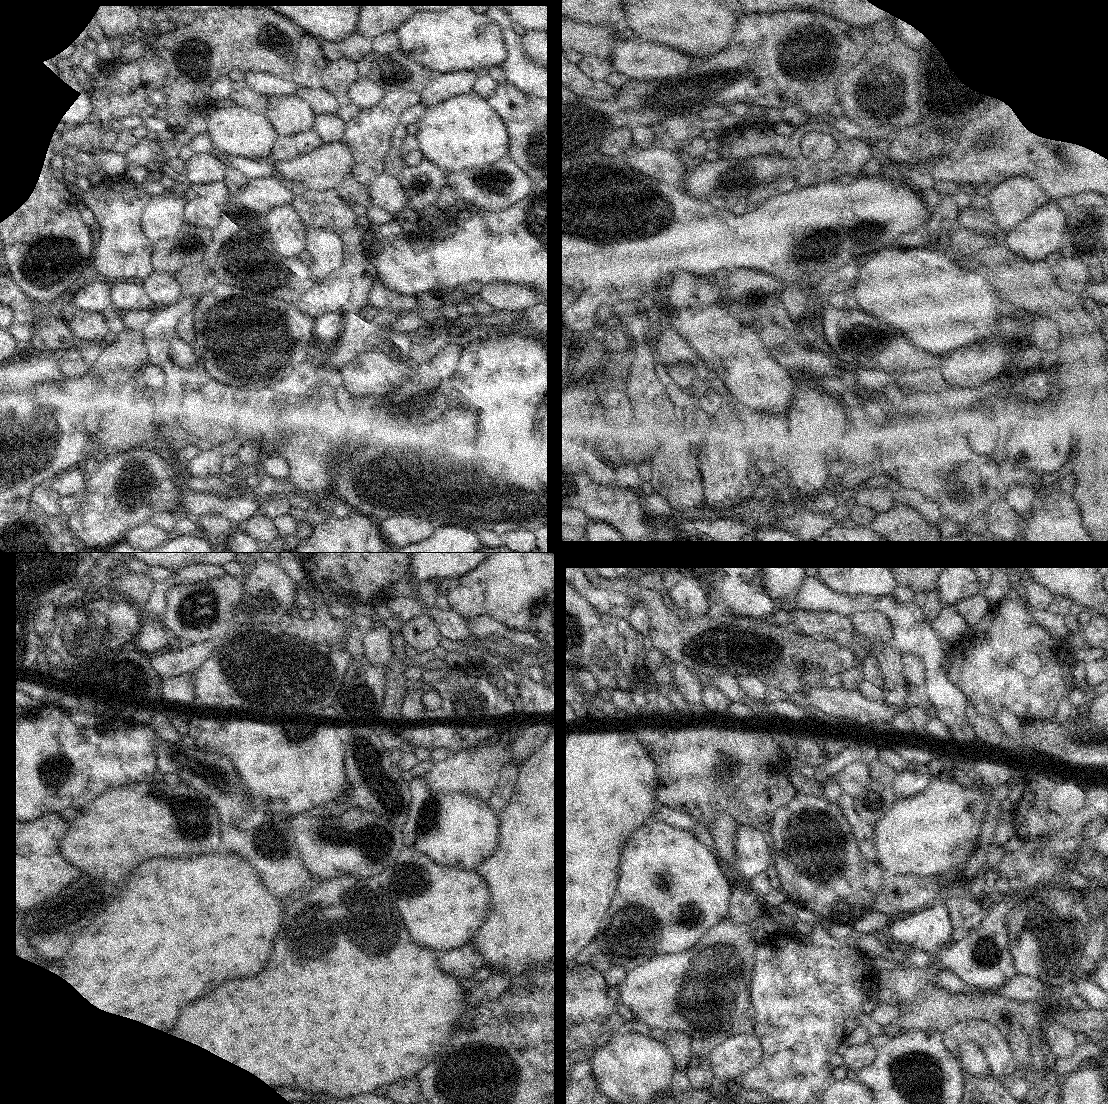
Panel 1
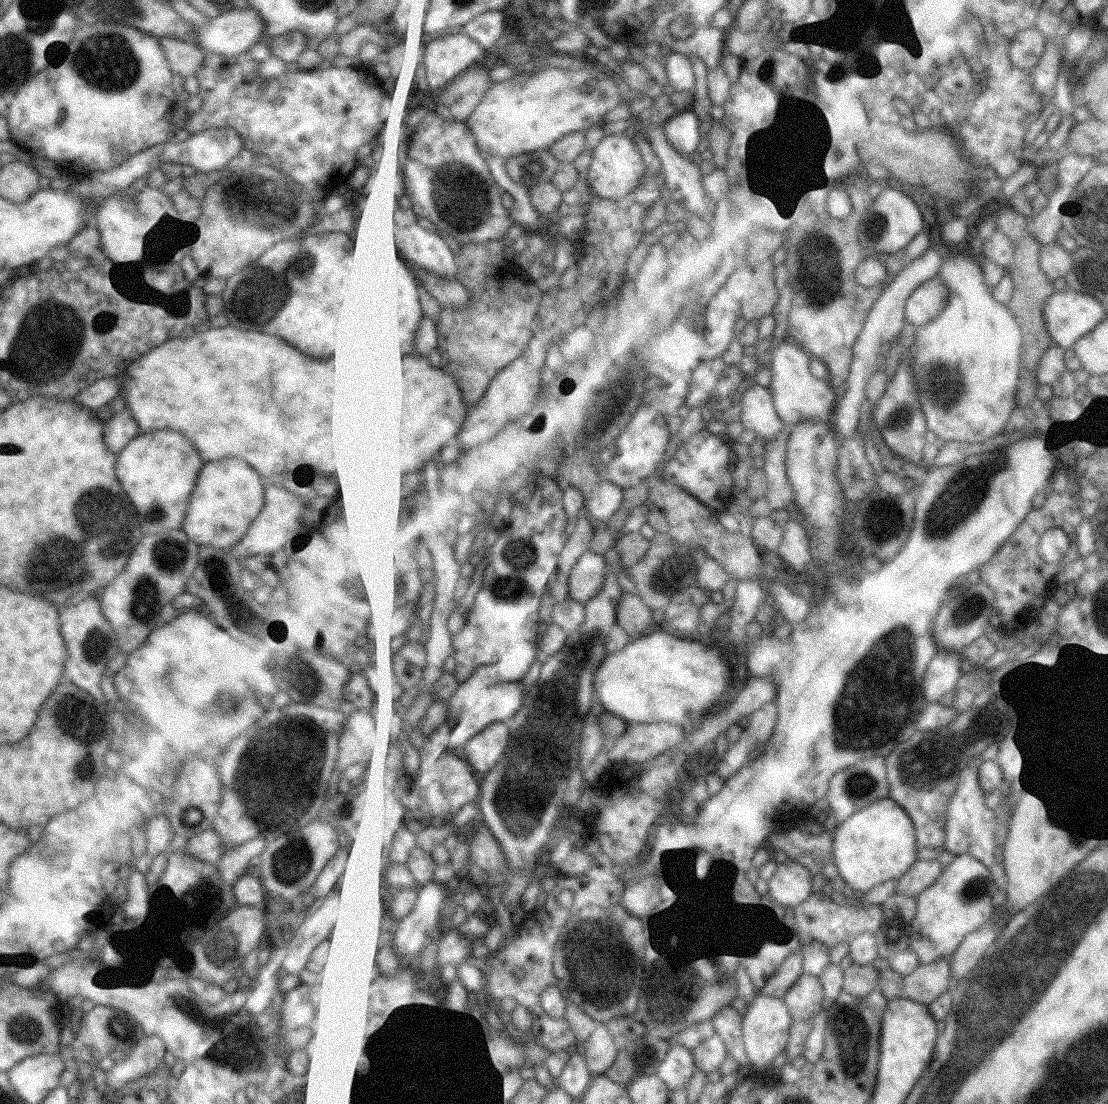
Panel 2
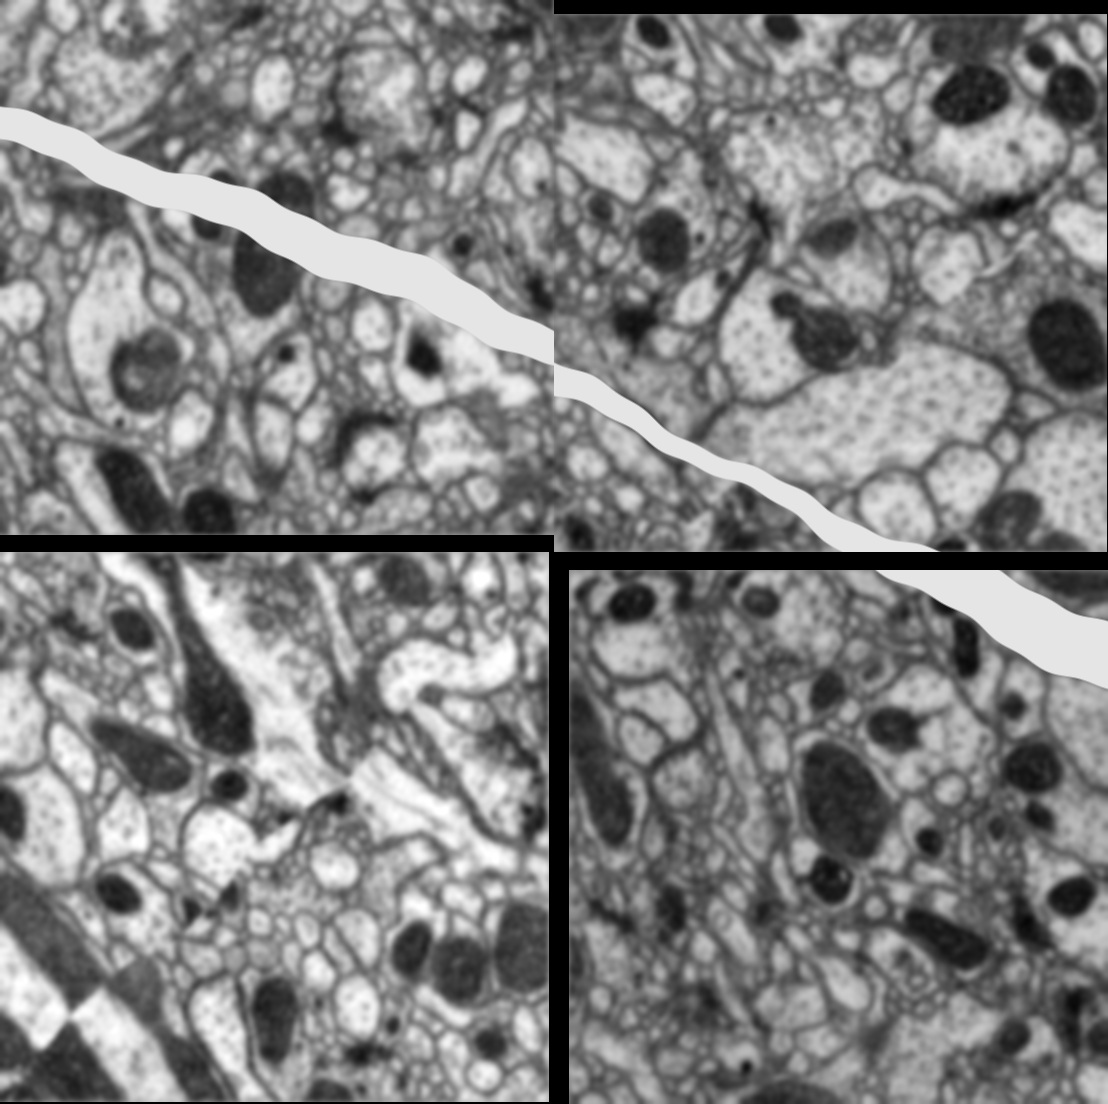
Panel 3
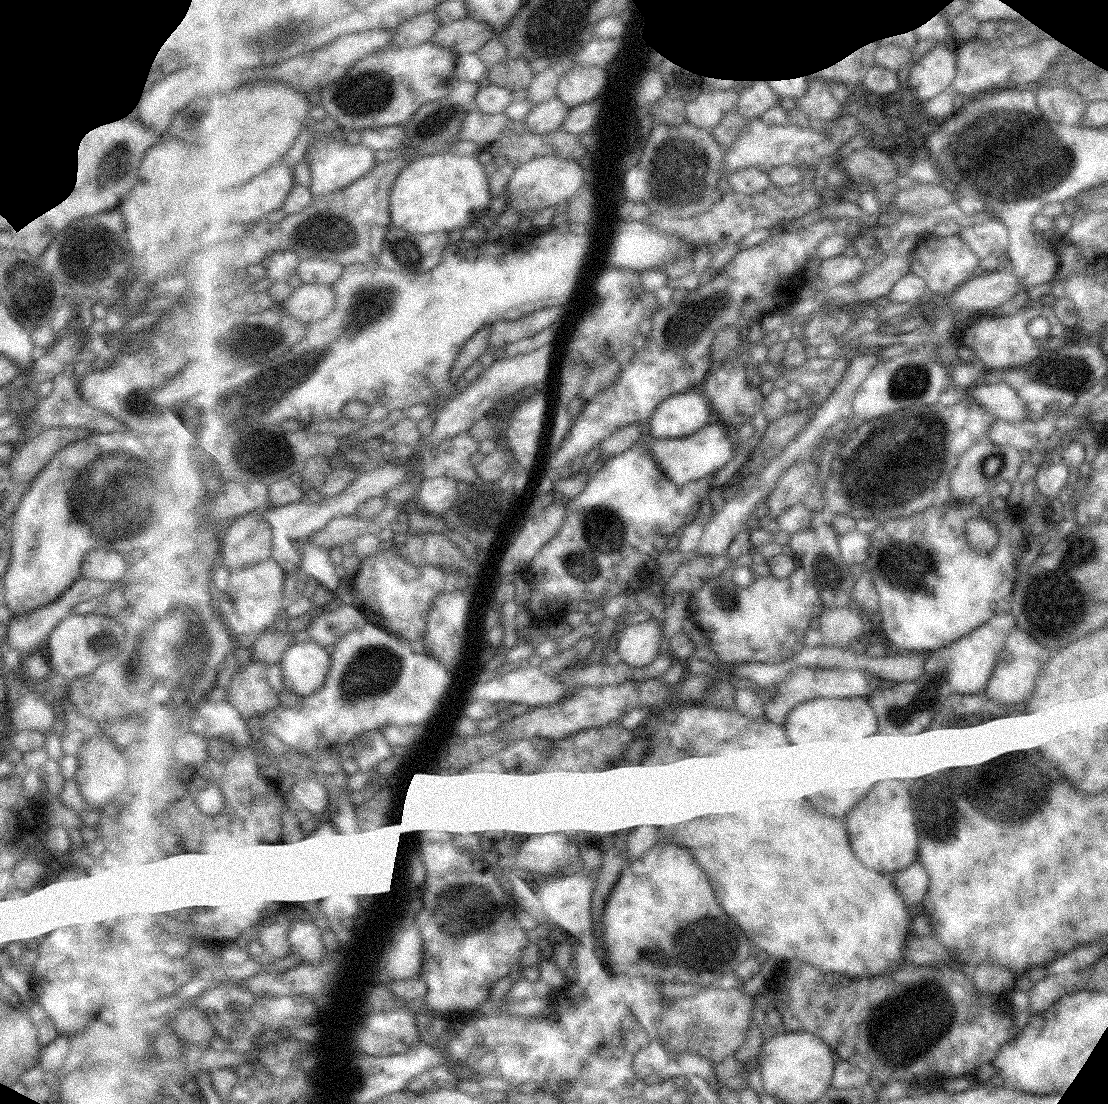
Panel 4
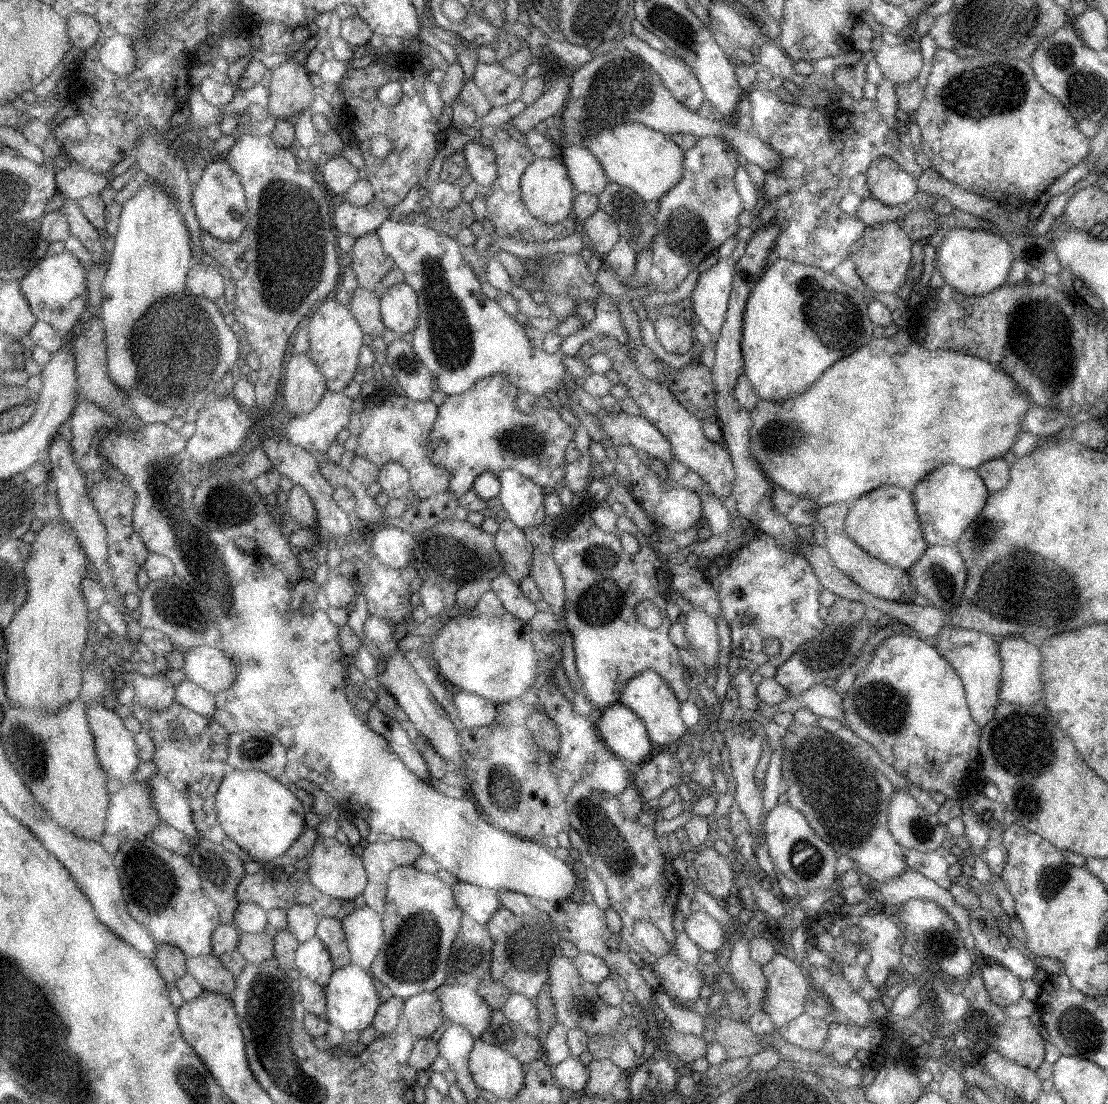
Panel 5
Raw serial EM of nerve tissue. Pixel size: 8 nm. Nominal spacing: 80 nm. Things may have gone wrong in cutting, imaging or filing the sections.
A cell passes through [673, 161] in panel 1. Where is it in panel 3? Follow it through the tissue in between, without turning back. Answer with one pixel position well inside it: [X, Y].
[162, 692]

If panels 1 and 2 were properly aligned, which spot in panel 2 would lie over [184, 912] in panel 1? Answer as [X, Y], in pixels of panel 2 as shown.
[0, 678]

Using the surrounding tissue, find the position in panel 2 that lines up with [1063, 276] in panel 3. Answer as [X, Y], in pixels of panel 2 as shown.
[51, 269]

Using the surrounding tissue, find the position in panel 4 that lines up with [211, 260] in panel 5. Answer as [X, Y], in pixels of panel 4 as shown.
[104, 590]

